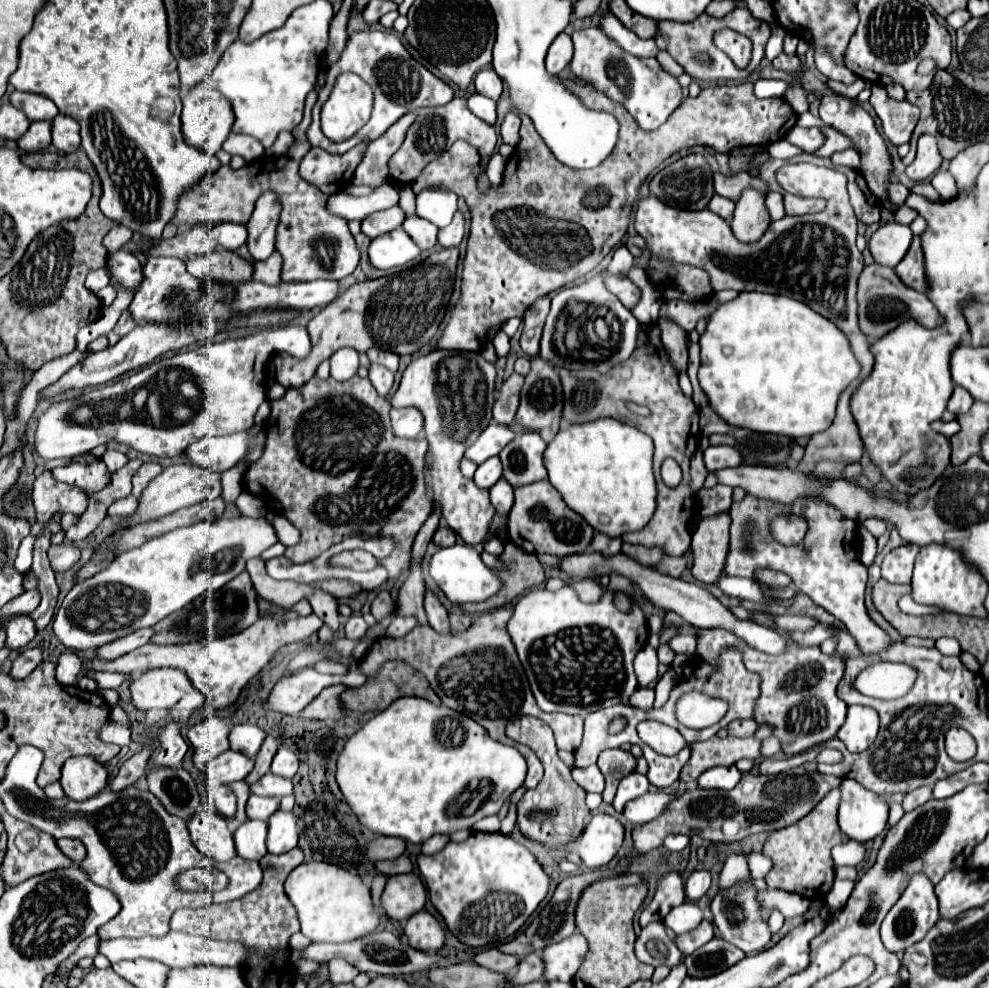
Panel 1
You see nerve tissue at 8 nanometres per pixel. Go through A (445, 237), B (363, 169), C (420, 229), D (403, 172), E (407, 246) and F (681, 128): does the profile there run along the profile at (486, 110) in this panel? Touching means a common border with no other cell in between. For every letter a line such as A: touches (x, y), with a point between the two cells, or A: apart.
A: apart
B: apart
C: apart
D: touches (477, 115)
E: apart
F: apart

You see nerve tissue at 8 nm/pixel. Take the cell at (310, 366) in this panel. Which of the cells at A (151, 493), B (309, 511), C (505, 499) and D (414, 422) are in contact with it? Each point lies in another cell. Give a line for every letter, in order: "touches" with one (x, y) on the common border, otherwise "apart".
A: apart
B: touches (301, 384)
C: apart
D: apart

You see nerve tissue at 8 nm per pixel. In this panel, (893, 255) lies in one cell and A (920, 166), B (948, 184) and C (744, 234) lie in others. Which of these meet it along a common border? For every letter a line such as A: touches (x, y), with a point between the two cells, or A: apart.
A: apart
B: apart
C: apart

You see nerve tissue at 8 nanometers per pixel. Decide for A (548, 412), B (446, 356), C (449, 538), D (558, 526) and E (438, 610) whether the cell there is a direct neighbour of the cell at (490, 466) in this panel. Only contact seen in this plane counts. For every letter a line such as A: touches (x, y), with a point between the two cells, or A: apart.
A: apart
B: touches (478, 485)
C: apart
D: apart
E: apart

